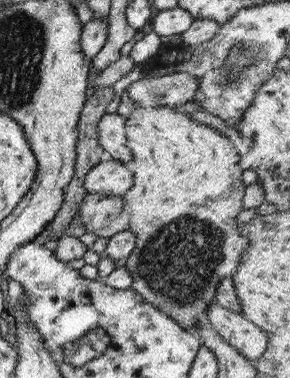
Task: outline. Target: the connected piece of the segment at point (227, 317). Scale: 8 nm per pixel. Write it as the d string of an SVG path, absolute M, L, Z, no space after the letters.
M214 301L207 305L204 319L248 361L260 357L266 349L266 333L246 321L242 313L232 313Z

